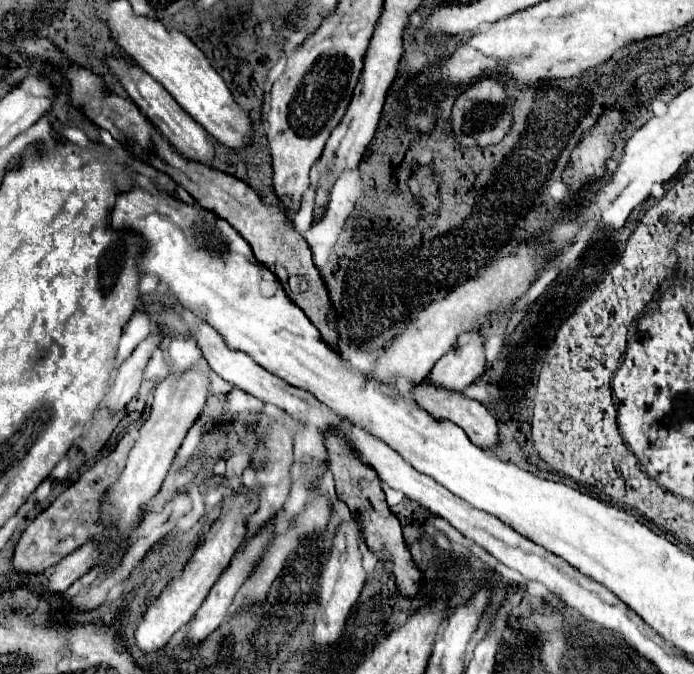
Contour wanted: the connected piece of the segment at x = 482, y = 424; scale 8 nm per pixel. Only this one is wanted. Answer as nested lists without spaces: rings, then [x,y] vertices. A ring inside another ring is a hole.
[[[428,382],[416,386],[414,388],[414,396],[416,396],[418,404],[428,414],[432,414],[436,420],[450,420],[456,426],[460,426],[476,446],[480,446],[484,450],[494,450],[500,444],[500,438],[498,438],[498,434],[500,434],[498,420],[480,402],[470,400],[464,394],[458,394],[458,392],[444,392],[444,390],[440,390],[440,388],[436,388],[436,386],[428,384]]]

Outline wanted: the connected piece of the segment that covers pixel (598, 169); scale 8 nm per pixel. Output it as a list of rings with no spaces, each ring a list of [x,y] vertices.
[[[606,110],[600,116],[598,124],[580,140],[578,148],[572,152],[572,162],[564,172],[564,182],[570,190],[576,192],[584,180],[604,174],[606,160],[614,150],[610,136],[618,134],[622,130],[622,124],[624,120],[620,110]]]

